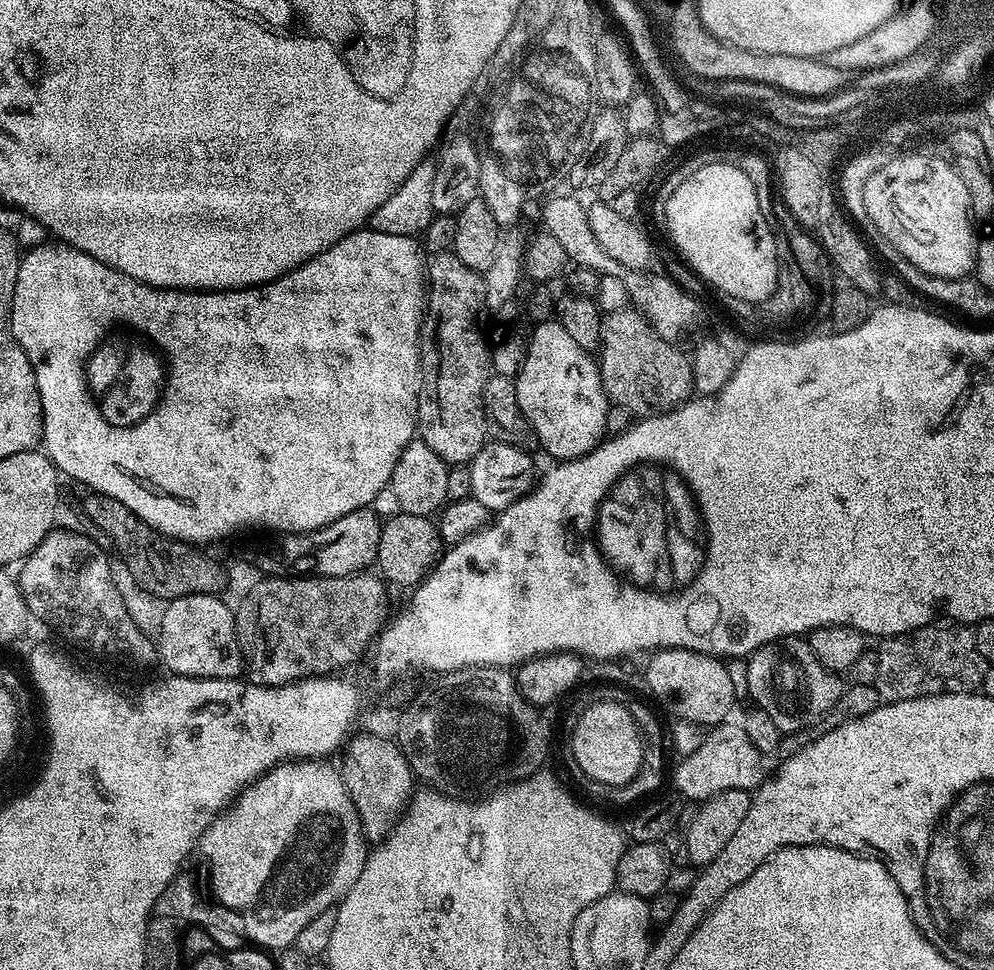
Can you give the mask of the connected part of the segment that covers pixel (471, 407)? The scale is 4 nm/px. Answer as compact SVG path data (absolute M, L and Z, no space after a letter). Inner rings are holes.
M432 260L429 261L427 265L426 272L428 275L428 304L429 307L438 314L438 328L436 328L436 335L442 339L442 348L444 348L444 354L446 354L446 366L444 366L444 372L446 372L446 378L442 378L440 382L440 402L442 402L442 418L444 418L444 423L440 425L441 435L430 436L427 440L429 446L434 450L434 454L438 454L442 459L444 459L445 464L449 466L453 465L467 465L477 454L480 453L481 449L484 447L488 435L487 428L485 426L485 410L484 403L482 402L482 390L485 388L485 382L488 380L491 369L491 353L488 342L485 342L482 330L480 328L480 312L483 313L484 300L485 300L485 284L483 280L483 275L474 270L470 270L464 262L460 264L435 264Z

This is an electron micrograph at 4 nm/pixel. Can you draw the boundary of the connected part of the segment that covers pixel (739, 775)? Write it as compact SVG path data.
M725 722L717 724L709 731L706 742L694 750L694 754L683 757L676 768L676 788L685 801L696 800L703 802L717 796L726 790L742 790L748 792L755 790L764 783L766 773L764 773L765 757L760 755L760 751L750 742L750 734L746 734L743 723Z

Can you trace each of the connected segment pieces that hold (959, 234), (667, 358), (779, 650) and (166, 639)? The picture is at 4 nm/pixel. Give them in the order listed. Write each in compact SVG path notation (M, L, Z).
M919 150L907 160L888 163L888 168L871 174L872 183L864 187L864 203L870 210L872 225L897 248L907 260L928 274L938 278L962 280L973 275L976 266L978 235L972 229L972 204L974 198L968 193L968 181L956 173L956 168L940 156L931 156L931 151Z
M635 307L607 313L600 325L598 367L609 401L626 406L633 417L643 418L668 412L689 399L694 392L692 362L676 347L673 341L660 337L644 313Z
M786 636L783 640L775 640L753 652L747 657L748 661L748 696L753 700L759 711L770 714L774 718L774 726L778 726L781 733L797 732L803 728L811 728L823 721L824 715L830 711L843 694L845 685L840 684L841 677L835 672L828 672L818 662L813 654L812 647L808 645L807 639L795 636Z
M219 595L183 596L177 600L167 601L164 613L160 616L160 644L158 640L158 656L164 659L169 673L177 676L201 676L202 678L218 678L231 680L239 677L242 672L242 657L240 643L236 637L236 617L231 607L220 601Z

